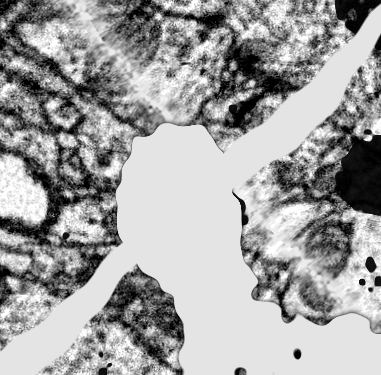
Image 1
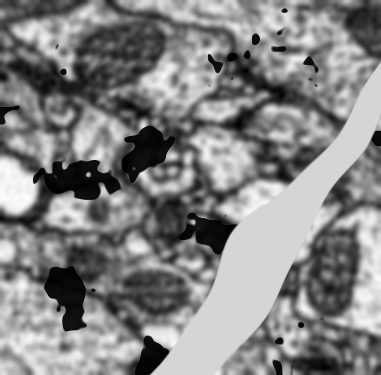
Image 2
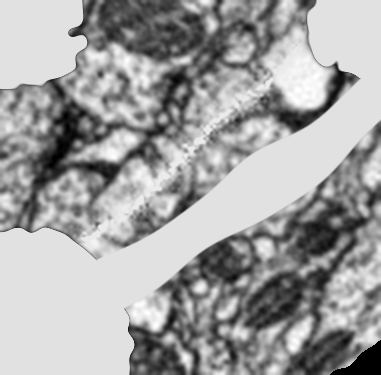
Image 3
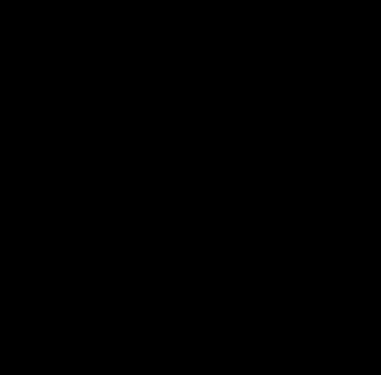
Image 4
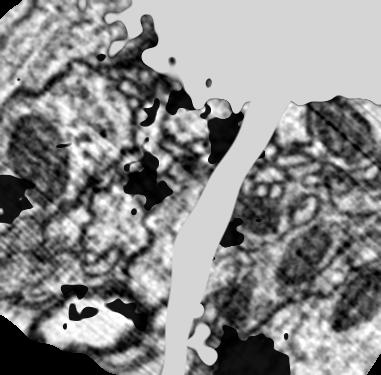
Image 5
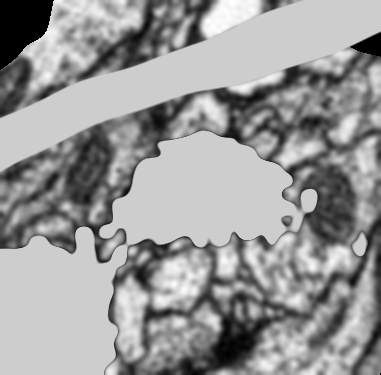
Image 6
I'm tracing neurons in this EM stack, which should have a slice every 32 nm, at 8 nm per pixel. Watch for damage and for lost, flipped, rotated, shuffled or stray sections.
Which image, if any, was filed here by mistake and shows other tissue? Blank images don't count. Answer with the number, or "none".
none

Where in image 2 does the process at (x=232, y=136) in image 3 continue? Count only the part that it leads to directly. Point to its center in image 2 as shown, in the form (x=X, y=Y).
(x=111, y=209)

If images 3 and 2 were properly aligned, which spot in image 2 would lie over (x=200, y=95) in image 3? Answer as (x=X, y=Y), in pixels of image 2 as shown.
(x=116, y=127)

